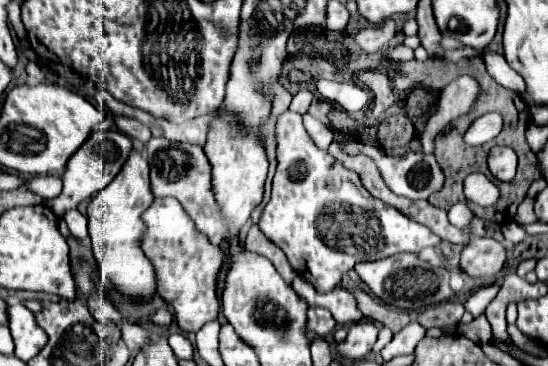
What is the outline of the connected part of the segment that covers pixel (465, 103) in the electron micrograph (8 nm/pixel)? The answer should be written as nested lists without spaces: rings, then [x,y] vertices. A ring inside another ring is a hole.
[[[460,76],[452,80],[440,94],[440,104],[436,114],[428,120],[422,134],[422,146],[426,154],[434,152],[436,136],[458,116],[468,114],[480,96],[480,84],[472,76]]]

